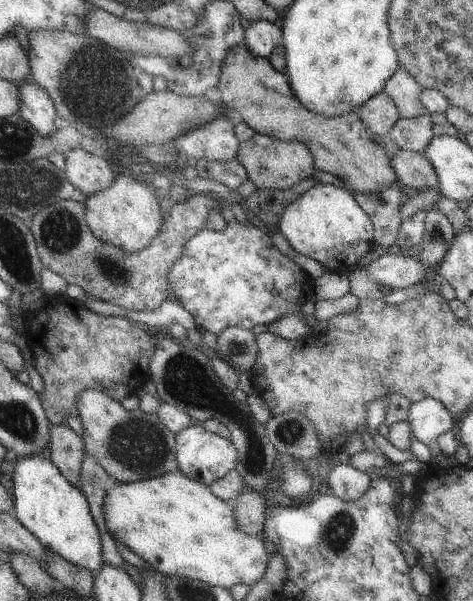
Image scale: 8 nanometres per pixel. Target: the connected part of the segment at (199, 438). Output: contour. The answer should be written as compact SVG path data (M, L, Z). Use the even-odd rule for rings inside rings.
M192 424L175 434L175 453L179 470L184 476L207 487L226 476L238 464L237 450L231 439L222 438L199 425Z

